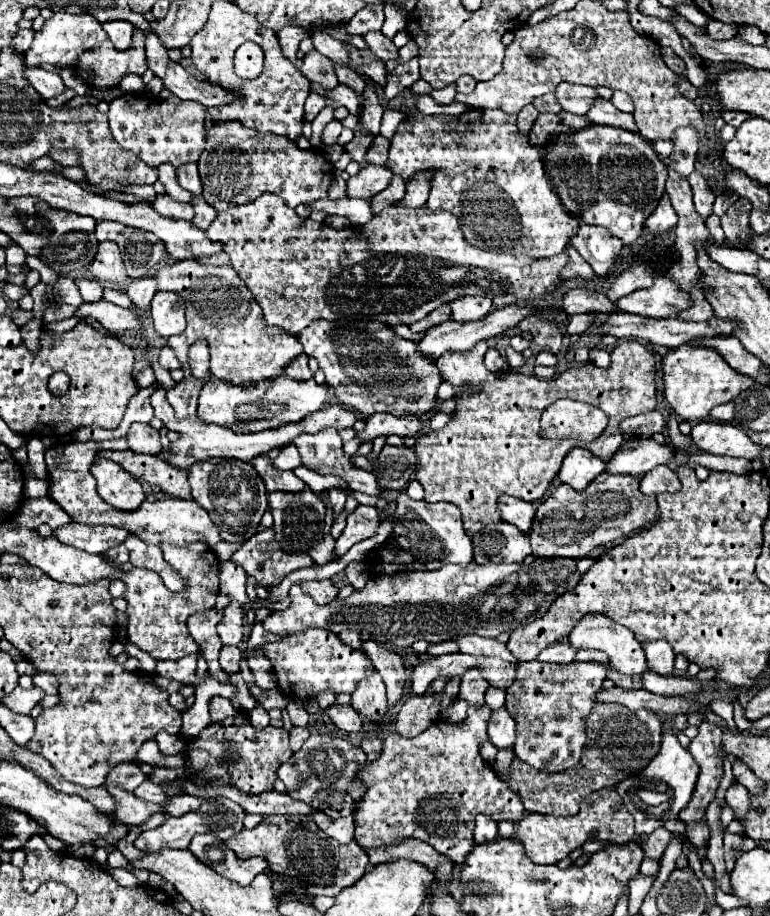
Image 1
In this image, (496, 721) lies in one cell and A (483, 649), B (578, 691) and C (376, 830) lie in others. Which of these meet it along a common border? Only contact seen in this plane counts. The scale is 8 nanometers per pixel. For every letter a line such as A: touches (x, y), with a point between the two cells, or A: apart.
A: apart
B: touches (513, 721)
C: touches (486, 724)

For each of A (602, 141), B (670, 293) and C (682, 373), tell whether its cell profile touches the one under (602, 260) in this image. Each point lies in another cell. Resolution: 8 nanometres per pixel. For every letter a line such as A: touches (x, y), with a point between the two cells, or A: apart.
A: touches (606, 228)
B: apart
C: apart

